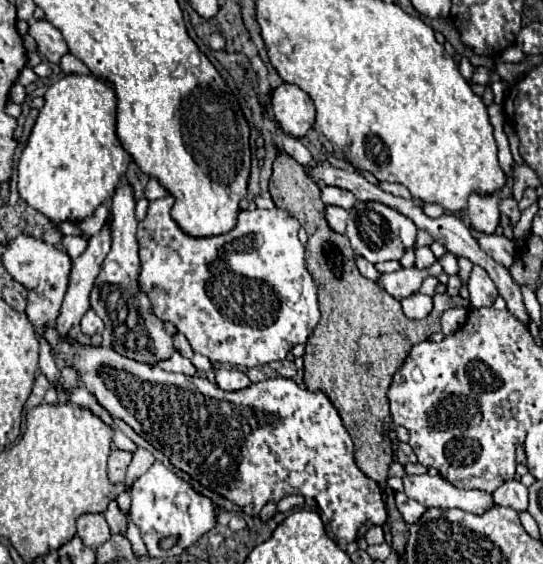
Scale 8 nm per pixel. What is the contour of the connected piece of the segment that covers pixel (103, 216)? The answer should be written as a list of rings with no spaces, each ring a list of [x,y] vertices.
[[[104,204],[98,206],[96,212],[94,212],[94,216],[90,216],[90,218],[86,218],[86,220],[80,222],[82,232],[84,232],[86,236],[94,236],[94,234],[98,234],[98,232],[104,228],[104,224],[106,224],[108,214],[110,214],[110,212],[108,212],[108,208],[106,208]]]

